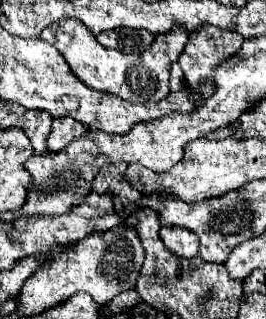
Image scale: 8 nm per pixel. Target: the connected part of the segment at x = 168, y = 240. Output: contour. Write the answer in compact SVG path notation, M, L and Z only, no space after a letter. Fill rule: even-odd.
M161 227L159 237L165 243L165 247L177 257L191 259L199 251L199 239L193 231L187 231L181 227Z

